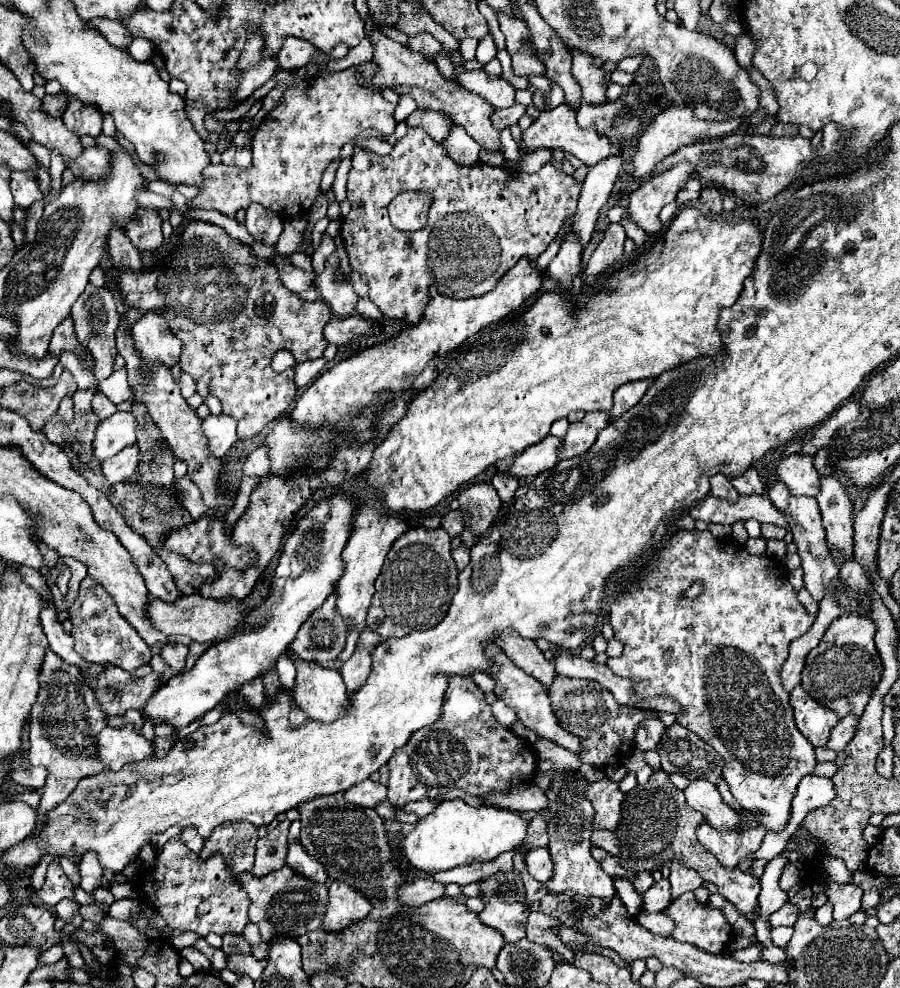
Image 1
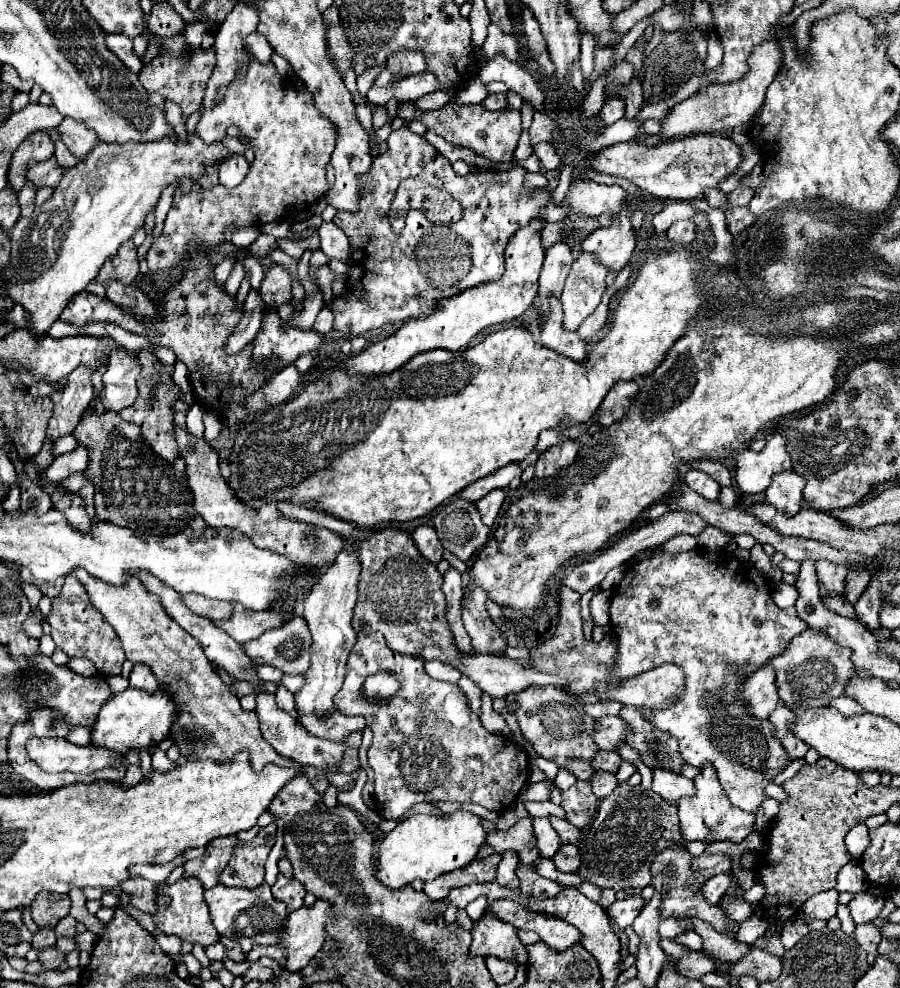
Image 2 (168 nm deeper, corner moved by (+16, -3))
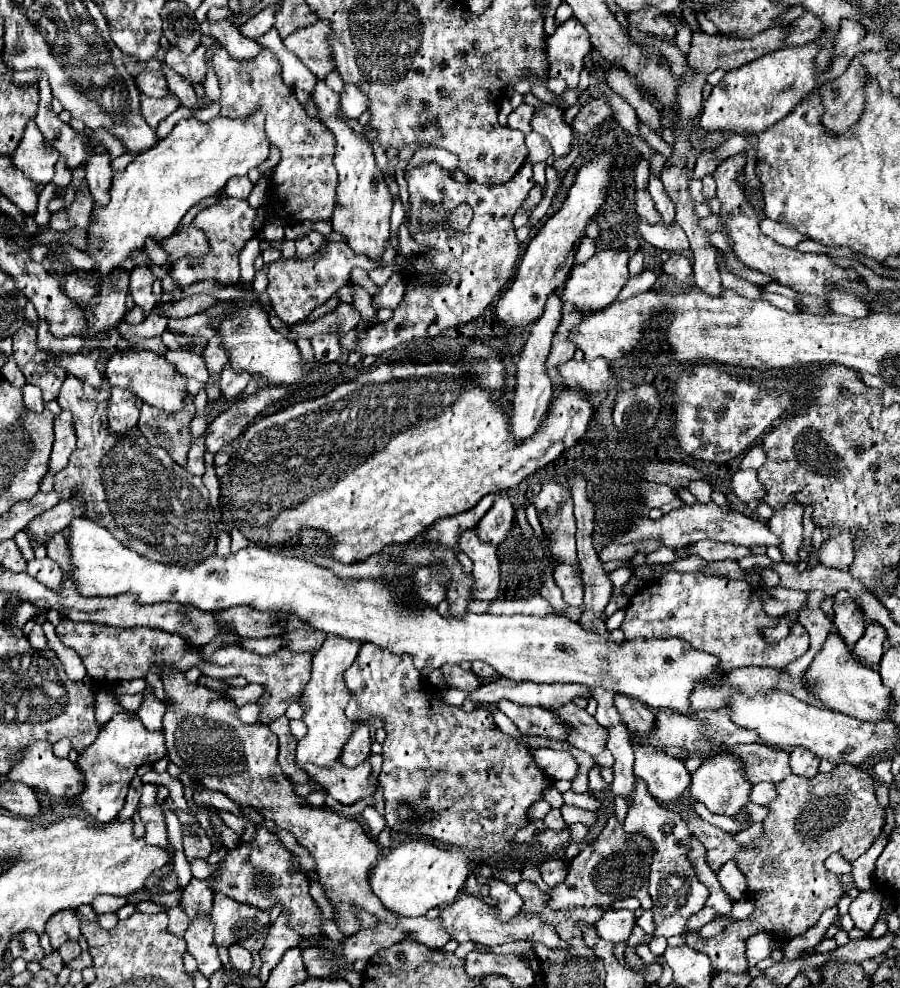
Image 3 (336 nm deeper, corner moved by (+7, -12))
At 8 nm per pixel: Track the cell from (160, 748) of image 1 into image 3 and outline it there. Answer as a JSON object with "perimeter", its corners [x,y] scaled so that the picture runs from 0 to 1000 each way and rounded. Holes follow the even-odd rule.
{"perimeter":[[[150,784],[148,790],[146,790],[146,795],[143,795],[143,805],[141,805],[139,817],[132,823],[134,829],[143,829],[143,827],[150,825],[150,819],[154,815],[154,807],[157,807],[157,799],[159,799],[159,790],[157,790],[154,784]]]}

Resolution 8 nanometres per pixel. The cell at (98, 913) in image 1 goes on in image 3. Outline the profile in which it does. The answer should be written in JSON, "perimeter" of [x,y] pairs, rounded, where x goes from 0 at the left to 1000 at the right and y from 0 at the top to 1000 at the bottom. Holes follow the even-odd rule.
{"perimeter":[[[72,952],[63,963],[66,963],[66,967],[70,969],[72,975],[79,975],[90,965],[90,959],[88,959],[86,952]]]}

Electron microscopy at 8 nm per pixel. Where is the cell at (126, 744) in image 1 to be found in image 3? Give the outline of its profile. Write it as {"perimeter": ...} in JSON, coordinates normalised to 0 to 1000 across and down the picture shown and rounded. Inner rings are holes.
{"perimeter":[[[39,750],[26,764],[28,764],[26,770],[21,770],[21,774],[17,774],[10,780],[10,784],[8,784],[10,790],[23,790],[32,797],[52,801],[59,807],[86,807],[88,803],[92,803],[92,799],[94,799],[92,780],[86,776],[86,772],[81,772],[77,768],[66,768],[59,762],[59,754],[54,754],[50,750]]]}

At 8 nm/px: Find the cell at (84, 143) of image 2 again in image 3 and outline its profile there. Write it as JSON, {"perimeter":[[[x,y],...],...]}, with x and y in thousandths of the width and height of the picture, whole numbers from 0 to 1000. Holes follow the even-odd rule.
{"perimeter":[[[121,155],[101,157],[97,163],[97,187],[106,203],[117,203],[123,179],[126,179],[123,157]]]}

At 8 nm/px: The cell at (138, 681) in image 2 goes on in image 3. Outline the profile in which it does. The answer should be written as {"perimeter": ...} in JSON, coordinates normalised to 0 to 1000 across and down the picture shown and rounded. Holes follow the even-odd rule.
{"perimeter":[[[163,693],[161,699],[159,699],[159,712],[157,712],[152,724],[157,726],[157,730],[159,730],[159,734],[161,734],[163,738],[172,740],[172,738],[181,738],[181,736],[179,736],[179,726],[181,726],[181,722],[183,722],[183,712],[177,710],[177,707],[172,705],[170,697]]]}

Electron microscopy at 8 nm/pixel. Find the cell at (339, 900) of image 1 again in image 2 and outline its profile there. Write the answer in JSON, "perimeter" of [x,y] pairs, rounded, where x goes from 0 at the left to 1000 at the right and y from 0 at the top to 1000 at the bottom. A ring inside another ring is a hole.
{"perimeter":[[[351,911],[347,919],[336,917],[320,927],[316,947],[311,949],[311,955],[318,960],[316,970],[320,984],[331,984],[338,980],[358,960],[362,951],[360,933],[364,927],[371,927],[371,921],[360,911]]]}

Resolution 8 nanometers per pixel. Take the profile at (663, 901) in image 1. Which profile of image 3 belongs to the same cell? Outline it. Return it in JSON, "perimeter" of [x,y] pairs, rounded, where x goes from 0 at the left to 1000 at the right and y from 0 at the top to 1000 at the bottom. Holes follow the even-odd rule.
{"perimeter":[[[688,920],[688,922],[672,922],[670,928],[661,934],[661,938],[668,950],[679,954],[690,954],[701,946],[706,934],[708,930],[703,922]]]}

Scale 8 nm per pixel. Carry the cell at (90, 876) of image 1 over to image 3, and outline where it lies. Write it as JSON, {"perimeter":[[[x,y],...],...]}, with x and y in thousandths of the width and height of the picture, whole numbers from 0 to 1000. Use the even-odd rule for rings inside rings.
{"perimeter":[[[112,906],[112,908],[106,908],[101,918],[114,926],[114,924],[128,924],[132,918],[137,918],[141,914],[141,910],[137,908],[126,908],[126,906]]]}

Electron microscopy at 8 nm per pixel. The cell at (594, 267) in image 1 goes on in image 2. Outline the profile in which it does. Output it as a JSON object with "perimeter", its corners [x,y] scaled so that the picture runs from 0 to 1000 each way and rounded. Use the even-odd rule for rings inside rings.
{"perimeter":[[[644,257],[629,281],[624,294],[624,314],[627,332],[642,334],[642,330],[653,322],[667,308],[673,296],[673,273],[662,265],[662,259]]]}

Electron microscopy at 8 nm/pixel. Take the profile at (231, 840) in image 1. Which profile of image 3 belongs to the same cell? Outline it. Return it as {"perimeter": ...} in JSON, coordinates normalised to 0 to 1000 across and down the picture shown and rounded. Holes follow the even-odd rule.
{"perimeter":[[[212,890],[210,896],[203,900],[203,908],[201,908],[201,916],[206,920],[206,924],[210,926],[210,930],[214,930],[219,924],[232,924],[234,916],[237,916],[237,900],[234,894],[239,890]]]}

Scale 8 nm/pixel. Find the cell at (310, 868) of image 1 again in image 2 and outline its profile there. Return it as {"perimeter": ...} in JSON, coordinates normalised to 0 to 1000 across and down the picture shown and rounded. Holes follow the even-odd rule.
{"perimeter":[[[309,887],[307,895],[302,897],[302,907],[318,915],[320,925],[336,917],[338,905],[340,905],[340,901],[338,901],[338,897],[331,891],[320,891],[316,887]]]}

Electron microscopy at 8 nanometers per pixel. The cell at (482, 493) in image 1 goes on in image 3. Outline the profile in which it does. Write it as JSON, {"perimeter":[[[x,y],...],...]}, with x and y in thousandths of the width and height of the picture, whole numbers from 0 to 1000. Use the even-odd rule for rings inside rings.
{"perimeter":[[[517,535],[508,548],[508,556],[526,568],[526,584],[530,586],[528,606],[548,608],[554,600],[554,564],[552,552],[534,548],[530,535]]]}

